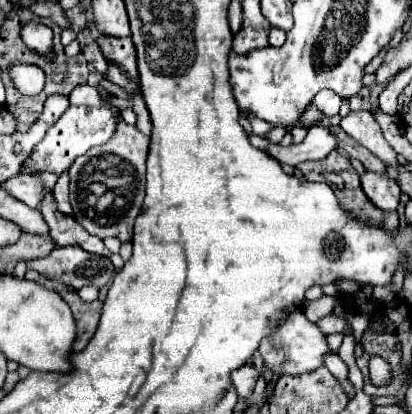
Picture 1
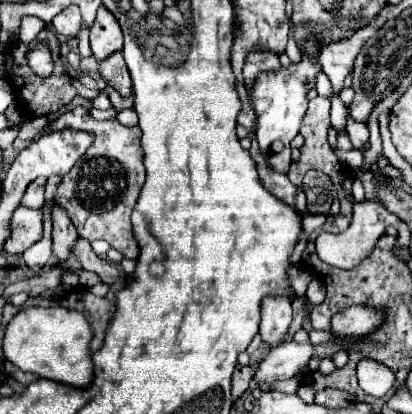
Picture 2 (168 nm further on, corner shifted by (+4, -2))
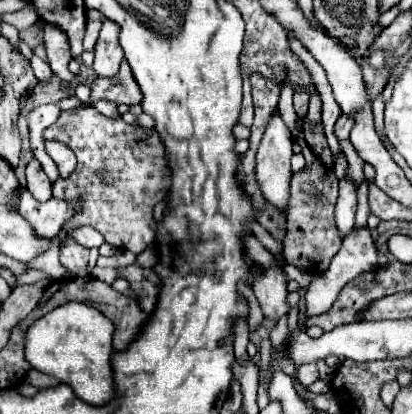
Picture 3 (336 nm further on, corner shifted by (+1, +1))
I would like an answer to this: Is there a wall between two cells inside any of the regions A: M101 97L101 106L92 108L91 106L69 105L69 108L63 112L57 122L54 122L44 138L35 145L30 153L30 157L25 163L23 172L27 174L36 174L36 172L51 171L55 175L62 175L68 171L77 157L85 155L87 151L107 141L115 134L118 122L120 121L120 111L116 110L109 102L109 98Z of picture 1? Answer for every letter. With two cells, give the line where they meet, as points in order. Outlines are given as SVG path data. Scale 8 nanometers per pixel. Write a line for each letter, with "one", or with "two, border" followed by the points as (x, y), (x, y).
A: one

